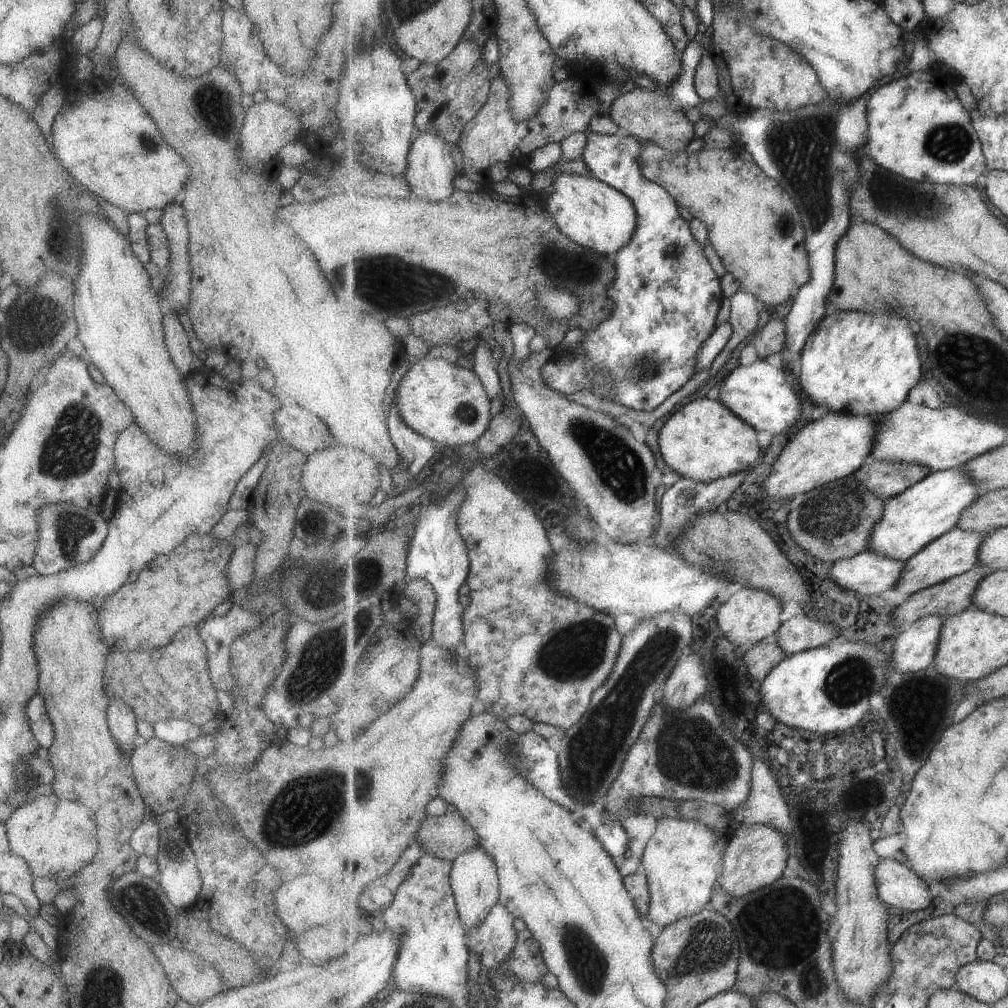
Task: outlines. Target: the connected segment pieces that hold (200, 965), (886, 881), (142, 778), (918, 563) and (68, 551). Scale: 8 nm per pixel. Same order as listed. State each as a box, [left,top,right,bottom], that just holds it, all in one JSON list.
[[149,944,223,1007],[876,860,932,910],[130,738,196,815],[897,527,989,596],[32,501,107,575]]

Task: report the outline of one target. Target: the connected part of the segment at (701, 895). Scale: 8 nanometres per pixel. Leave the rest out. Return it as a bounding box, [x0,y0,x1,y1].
[641,817,725,929]

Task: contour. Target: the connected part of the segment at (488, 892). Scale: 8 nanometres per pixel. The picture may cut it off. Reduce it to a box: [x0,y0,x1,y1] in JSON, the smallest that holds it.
[452,846,500,930]

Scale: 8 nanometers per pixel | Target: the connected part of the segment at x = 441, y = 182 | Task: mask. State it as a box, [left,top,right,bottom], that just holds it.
[405,129,459,201]

